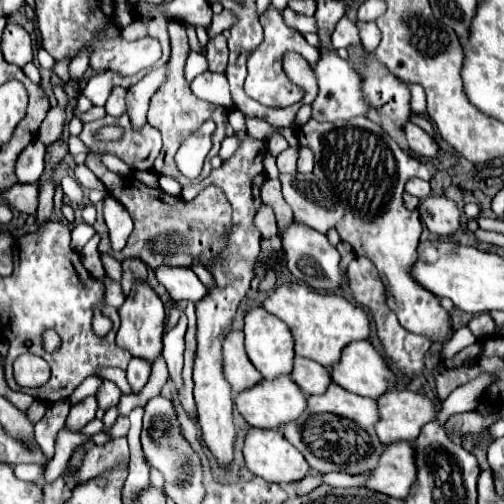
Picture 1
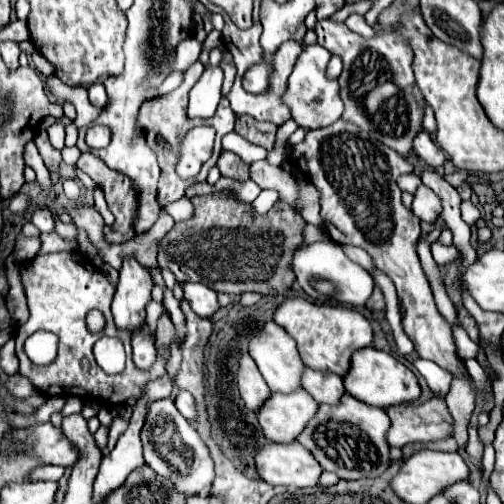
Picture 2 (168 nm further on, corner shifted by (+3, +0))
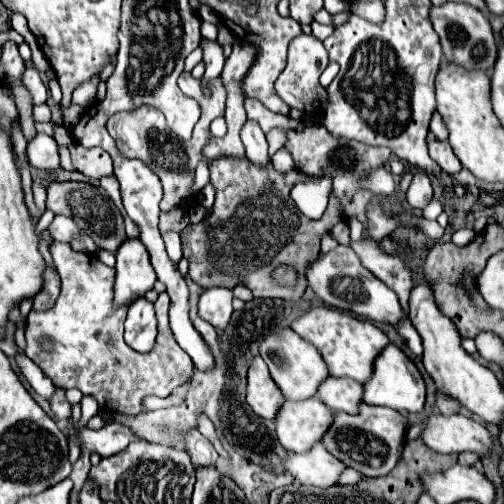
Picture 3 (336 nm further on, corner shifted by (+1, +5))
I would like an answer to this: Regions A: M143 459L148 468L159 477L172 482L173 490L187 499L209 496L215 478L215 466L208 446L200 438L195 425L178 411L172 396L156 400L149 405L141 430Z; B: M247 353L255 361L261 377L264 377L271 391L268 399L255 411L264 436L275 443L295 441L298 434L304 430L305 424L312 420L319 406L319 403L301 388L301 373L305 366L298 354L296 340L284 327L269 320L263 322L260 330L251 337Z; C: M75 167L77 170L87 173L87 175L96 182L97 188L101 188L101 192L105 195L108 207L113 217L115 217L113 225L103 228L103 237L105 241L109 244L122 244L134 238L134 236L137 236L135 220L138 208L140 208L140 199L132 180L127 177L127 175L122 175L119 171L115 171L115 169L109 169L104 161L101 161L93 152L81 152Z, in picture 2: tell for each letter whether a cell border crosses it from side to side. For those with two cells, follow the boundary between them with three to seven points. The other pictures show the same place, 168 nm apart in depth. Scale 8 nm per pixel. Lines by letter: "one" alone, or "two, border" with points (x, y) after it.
A: one
B: two, border (300, 388), (298, 387), (290, 392), (271, 392)
C: one

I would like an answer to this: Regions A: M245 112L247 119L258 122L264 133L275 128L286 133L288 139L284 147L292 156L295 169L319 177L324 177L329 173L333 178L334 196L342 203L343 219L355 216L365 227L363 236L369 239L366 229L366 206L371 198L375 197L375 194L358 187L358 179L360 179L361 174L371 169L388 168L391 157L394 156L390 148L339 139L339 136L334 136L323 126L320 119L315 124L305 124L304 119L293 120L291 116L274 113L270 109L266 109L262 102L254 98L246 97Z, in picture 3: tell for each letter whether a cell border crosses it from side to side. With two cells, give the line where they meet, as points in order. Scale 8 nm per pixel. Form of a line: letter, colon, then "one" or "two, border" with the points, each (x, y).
A: one

